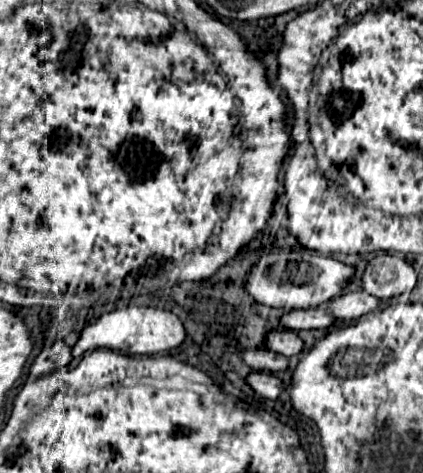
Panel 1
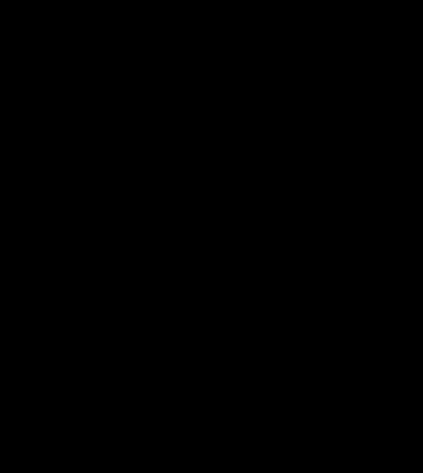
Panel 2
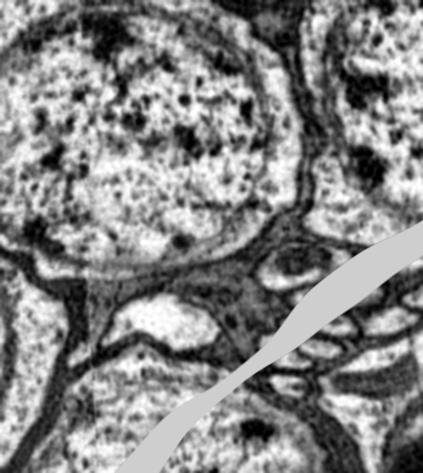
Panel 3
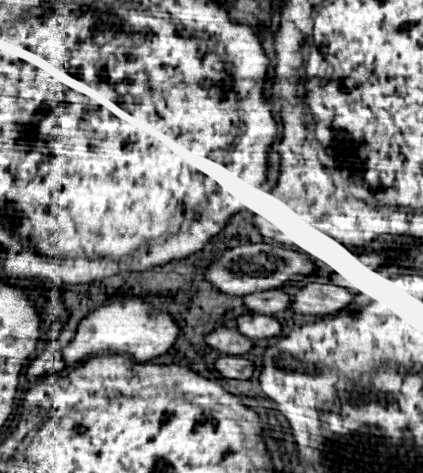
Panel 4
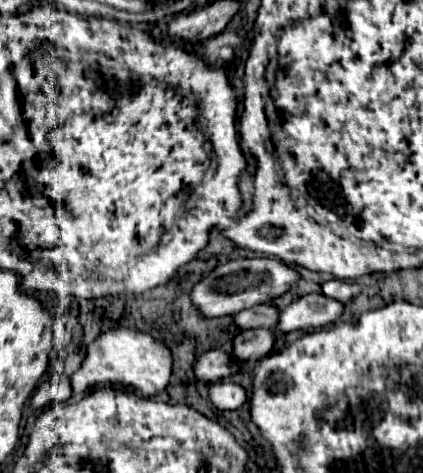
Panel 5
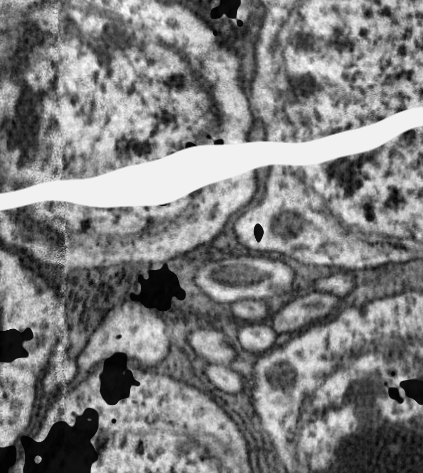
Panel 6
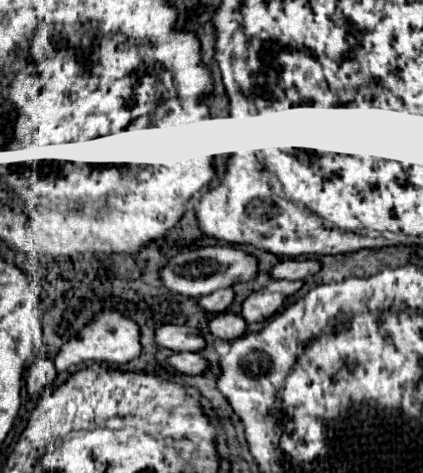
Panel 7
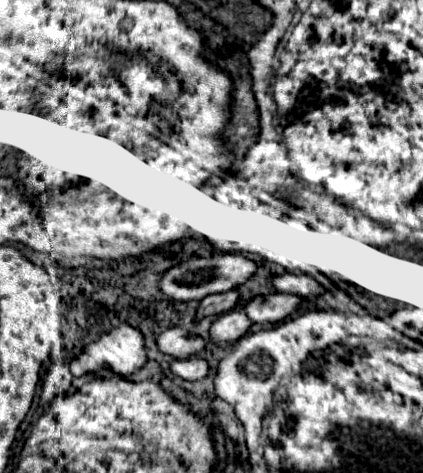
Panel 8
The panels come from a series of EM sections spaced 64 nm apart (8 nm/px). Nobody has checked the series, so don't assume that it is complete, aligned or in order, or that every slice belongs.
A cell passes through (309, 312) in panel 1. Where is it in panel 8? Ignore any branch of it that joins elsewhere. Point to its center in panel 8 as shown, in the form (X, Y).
(221, 303)

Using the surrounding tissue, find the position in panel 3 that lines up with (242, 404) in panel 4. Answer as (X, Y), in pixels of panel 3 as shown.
(287, 421)

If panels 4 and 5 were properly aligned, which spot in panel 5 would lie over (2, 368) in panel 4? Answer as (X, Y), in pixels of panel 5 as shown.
(5, 393)

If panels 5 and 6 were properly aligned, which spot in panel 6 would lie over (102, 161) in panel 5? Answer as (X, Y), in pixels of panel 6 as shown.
(108, 108)

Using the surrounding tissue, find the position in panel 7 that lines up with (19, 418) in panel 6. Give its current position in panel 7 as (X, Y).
(5, 414)

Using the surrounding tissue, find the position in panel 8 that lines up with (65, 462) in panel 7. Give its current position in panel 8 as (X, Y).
(74, 464)

